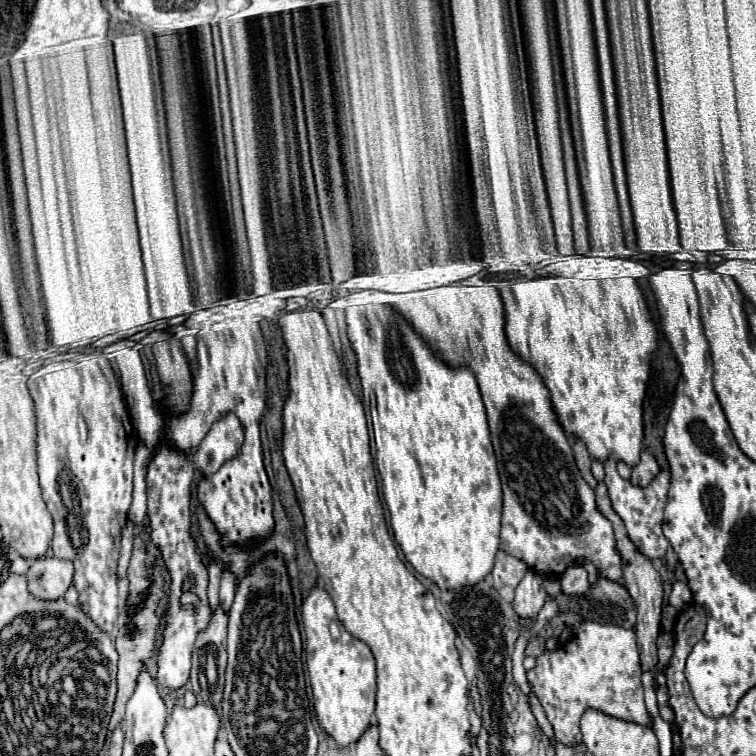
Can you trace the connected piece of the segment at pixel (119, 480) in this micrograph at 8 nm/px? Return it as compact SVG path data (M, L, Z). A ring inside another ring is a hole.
M101 352L85 354L73 368L29 378L29 394L37 420L37 468L43 500L55 520L51 548L55 558L71 560L75 566L73 586L79 592L81 610L107 634L119 616L117 558L121 528L125 526L133 494L133 452L137 432L129 420L127 406L109 360Z

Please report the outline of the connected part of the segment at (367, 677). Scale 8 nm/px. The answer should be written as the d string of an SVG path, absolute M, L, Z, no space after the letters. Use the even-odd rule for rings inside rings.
M313 586L309 596L301 604L301 618L307 634L307 668L313 688L313 706L319 718L319 726L333 736L339 746L357 742L359 736L369 728L375 712L375 658L371 648L359 638L351 636L337 620L331 596L321 588ZM331 626L339 626L339 638L333 638Z

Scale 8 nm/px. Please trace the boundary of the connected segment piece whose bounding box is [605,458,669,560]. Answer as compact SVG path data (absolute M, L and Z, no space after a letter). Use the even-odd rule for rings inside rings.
M611 458L611 460L605 462L605 484L609 488L609 498L613 502L613 508L623 518L623 522L627 526L627 534L633 540L633 544L639 548L639 552L643 552L651 560L665 558L665 552L669 548L669 540L661 532L661 520L663 520L665 504L667 504L669 472L667 470L661 470L659 476L649 486L641 488L641 486L633 486L629 480L623 480L617 474L615 460Z

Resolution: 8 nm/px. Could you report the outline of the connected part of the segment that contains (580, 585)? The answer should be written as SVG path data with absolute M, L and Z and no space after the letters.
M581 564L567 568L565 574L561 576L561 586L563 586L565 594L571 594L571 596L585 594L589 590L589 580L587 580L585 568Z

